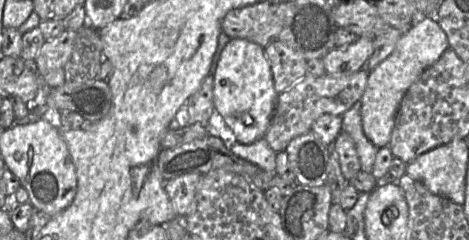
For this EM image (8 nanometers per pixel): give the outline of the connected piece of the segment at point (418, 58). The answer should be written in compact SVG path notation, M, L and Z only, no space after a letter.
M429 17L404 32L393 52L369 73L361 97L361 119L366 137L378 148L389 145L400 103L418 77L449 49L446 33Z

